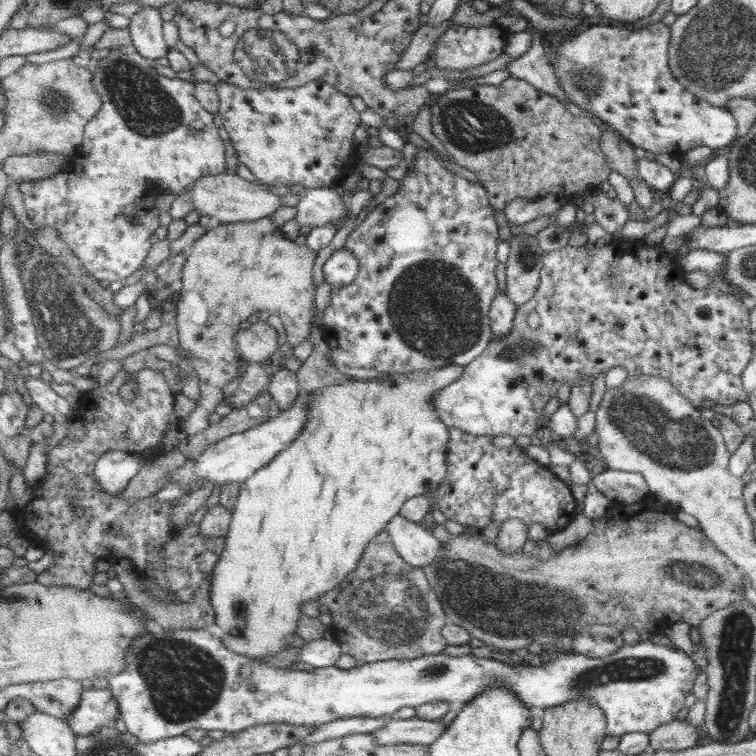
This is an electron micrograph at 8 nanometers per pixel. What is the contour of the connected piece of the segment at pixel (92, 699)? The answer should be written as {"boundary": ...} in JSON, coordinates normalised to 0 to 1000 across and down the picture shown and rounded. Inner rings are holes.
{"boundary":[[[119,910],[110,914],[107,929],[89,955],[101,972],[120,974],[136,960],[151,962],[155,950],[159,950],[157,933],[144,910]]]}

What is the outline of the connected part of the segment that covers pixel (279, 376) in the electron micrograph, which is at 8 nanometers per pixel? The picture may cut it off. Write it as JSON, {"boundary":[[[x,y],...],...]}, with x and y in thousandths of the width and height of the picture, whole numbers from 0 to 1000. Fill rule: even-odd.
{"boundary":[[[372,488],[357,500],[354,519],[362,526],[365,545],[385,542],[388,534],[393,532],[397,520],[394,497],[385,489]]]}

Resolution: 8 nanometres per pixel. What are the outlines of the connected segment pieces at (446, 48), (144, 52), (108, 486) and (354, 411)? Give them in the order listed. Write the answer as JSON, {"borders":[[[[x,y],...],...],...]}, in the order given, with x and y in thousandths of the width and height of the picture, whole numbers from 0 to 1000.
{"borders":[[[[655,29],[634,37],[601,32],[587,42],[578,58],[570,79],[570,86],[585,94],[610,95],[630,87],[636,87],[648,79],[655,79],[664,70],[671,42]]],[[[188,7],[172,24],[175,58],[187,74],[208,79],[218,77],[226,67],[217,46],[217,32],[206,8]]],[[[148,595],[130,606],[127,634],[143,652],[160,653],[196,608],[189,602]]],[[[597,481],[570,491],[548,489],[538,496],[512,495],[491,503],[466,501],[455,508],[439,508],[407,517],[413,524],[409,534],[409,560],[399,575],[380,595],[365,602],[351,619],[340,623],[317,643],[316,657],[307,676],[304,702],[299,709],[298,730],[280,754],[283,761],[279,771],[279,796],[284,803],[286,825],[295,835],[294,845],[299,848],[300,857],[348,876],[351,868],[366,865],[382,854],[384,843],[394,839],[394,823],[401,813],[399,799],[407,794],[422,794],[464,761],[475,749],[485,721],[512,698],[517,687],[529,680],[538,660],[565,655],[581,646],[593,623],[595,566],[586,560],[586,553],[581,552],[581,542],[575,541],[575,524],[585,513],[594,512],[610,500],[615,489],[616,484]]]]}

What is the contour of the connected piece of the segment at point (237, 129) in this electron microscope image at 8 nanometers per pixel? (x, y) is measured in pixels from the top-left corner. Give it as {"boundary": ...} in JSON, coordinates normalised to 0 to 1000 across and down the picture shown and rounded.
{"boundary":[[[284,103],[279,110],[286,115],[290,127],[288,149],[294,155],[294,167],[303,177],[317,214],[343,242],[377,247],[384,243],[398,243],[406,250],[440,247],[446,238],[467,228],[479,213],[476,198],[468,194],[478,151],[467,143],[464,130],[443,116],[443,112],[419,106],[393,116],[358,118],[347,107],[331,116],[321,116]]]}

